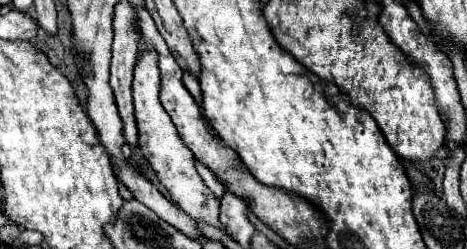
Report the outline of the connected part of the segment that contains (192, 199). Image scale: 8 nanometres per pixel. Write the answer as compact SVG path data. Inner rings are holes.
M143 49L139 51L139 59L135 65L135 79L133 79L133 101L135 101L135 119L139 129L139 147L157 173L163 187L171 193L171 197L179 203L179 207L191 215L193 219L199 219L203 223L219 227L219 199L209 191L209 187L203 183L195 169L193 153L191 149L181 141L177 135L175 125L171 123L167 111L163 109L159 101L159 65L157 65L157 51L155 49Z

